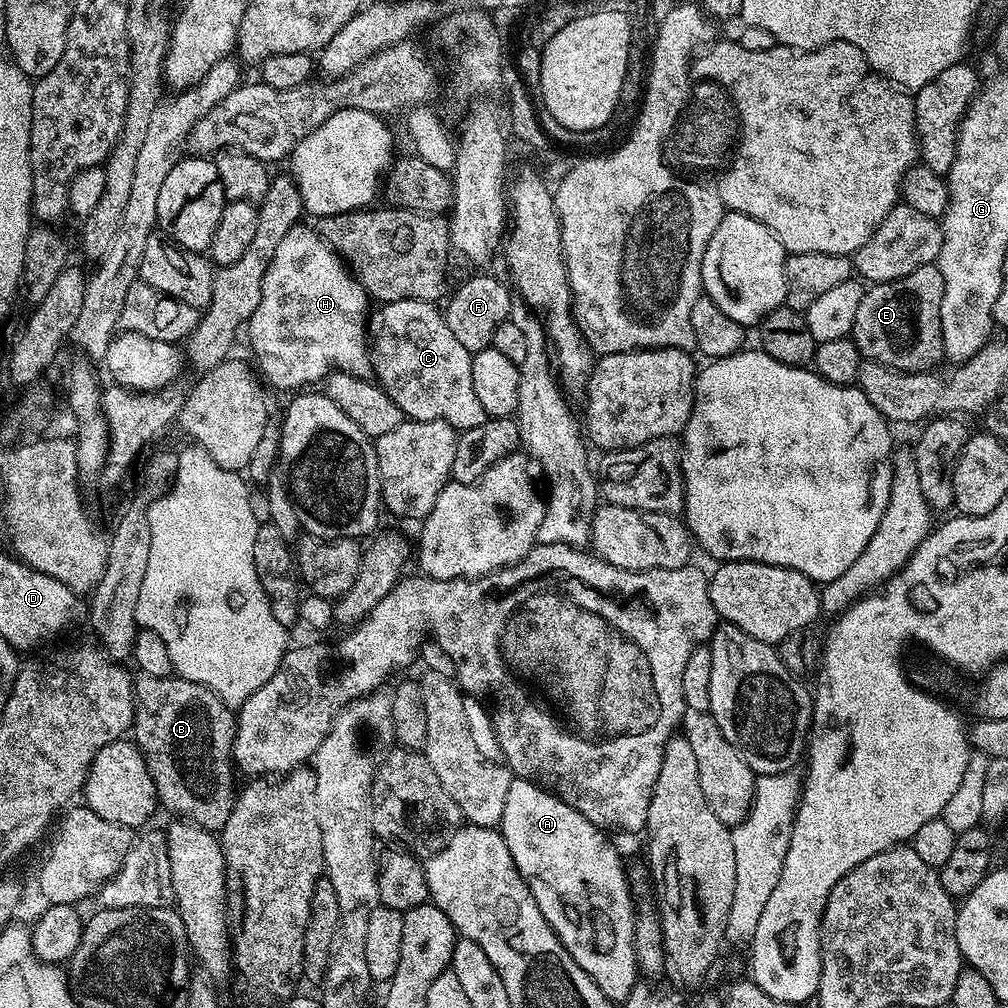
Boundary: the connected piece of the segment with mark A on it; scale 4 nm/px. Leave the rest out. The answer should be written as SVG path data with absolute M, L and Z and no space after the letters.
M516 778L513 779L510 790L506 790L506 810L502 810L498 831L503 836L510 854L522 874L522 878L528 883L530 894L534 894L534 902L538 902L538 910L542 910L542 918L546 918L546 922L554 930L554 934L558 934L562 946L566 946L566 950L574 958L574 962L578 962L578 966L582 966L582 970L586 970L586 974L590 974L590 978L598 986L598 990L602 990L602 994L606 994L608 1000L613 1002L625 1000L630 994L630 990L634 990L634 986L638 983L638 965L636 962L636 947L634 946L634 930L636 929L637 917L634 915L634 904L632 908L631 894L633 895L633 893L630 891L630 880L626 875L626 864L624 868L619 854L616 853L615 846L604 837L607 836L605 829L594 826L586 818L582 818L582 814L578 814L578 810L566 806L566 802L562 802L551 792L546 792L538 785L531 784L529 780Z

